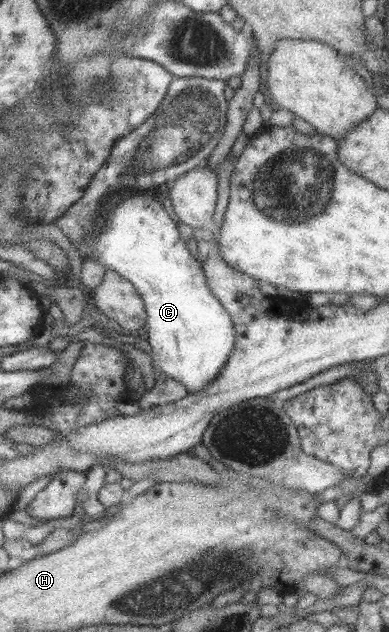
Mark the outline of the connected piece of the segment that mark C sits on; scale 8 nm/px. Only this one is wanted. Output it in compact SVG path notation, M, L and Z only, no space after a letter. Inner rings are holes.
M137 192L131 193L128 198L122 199L115 208L110 209L109 212L104 213L104 220L102 224L98 224L98 230L94 231L93 237L87 240L87 249L82 252L83 255L92 256L97 262L101 263L105 269L112 270L119 276L128 280L133 288L137 291L137 294L143 301L143 306L146 312L146 319L144 326L148 329L148 343L151 348L152 361L159 368L160 372L163 372L165 376L173 378L180 384L182 384L187 392L192 393L200 391L205 385L212 383L221 365L227 360L229 354L231 354L234 341L233 323L229 318L229 313L219 304L219 301L210 293L209 287L206 283L205 275L202 271L202 265L197 261L196 257L193 257L186 247L186 243L181 240L181 236L177 233L177 226L173 222L172 218L168 215L168 212L164 209L164 206L151 197L150 193Z

